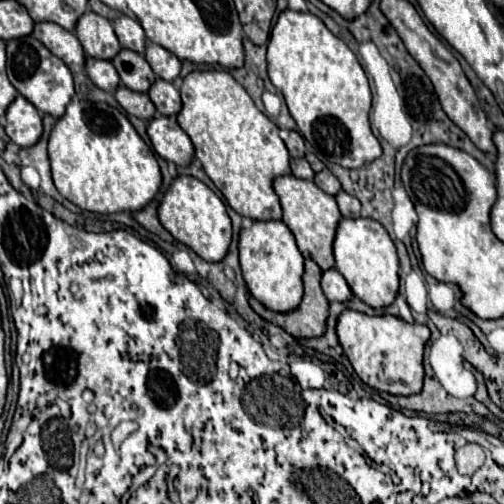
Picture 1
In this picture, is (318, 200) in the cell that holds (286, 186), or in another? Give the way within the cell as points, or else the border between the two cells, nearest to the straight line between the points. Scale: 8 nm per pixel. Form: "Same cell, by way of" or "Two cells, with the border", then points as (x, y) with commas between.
Same cell, by way of (302, 184)

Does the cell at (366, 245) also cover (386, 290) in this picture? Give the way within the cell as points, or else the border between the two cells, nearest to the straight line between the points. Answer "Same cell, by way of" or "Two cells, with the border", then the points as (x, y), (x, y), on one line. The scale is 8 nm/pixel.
Same cell, by way of (374, 269)

